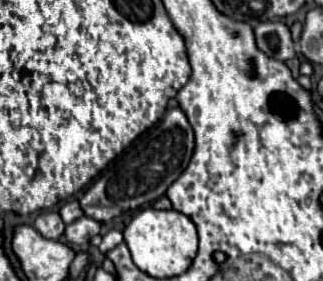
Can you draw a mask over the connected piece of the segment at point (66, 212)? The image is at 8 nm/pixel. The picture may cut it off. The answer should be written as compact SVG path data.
M77 199L67 201L67 203L61 207L61 211L59 211L59 213L61 213L61 217L63 217L63 221L65 221L65 223L73 223L75 219L79 219L79 217L83 217L83 215L85 215Z

